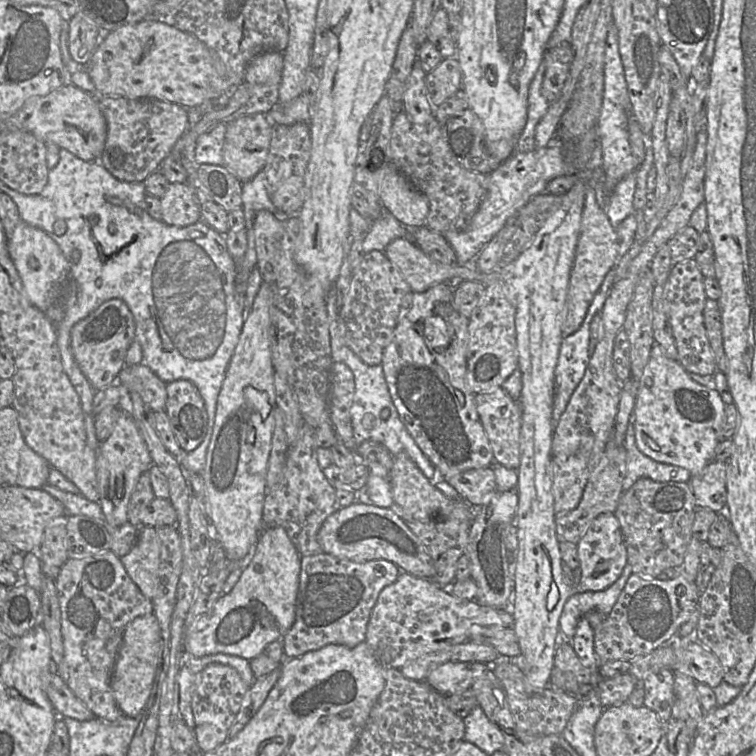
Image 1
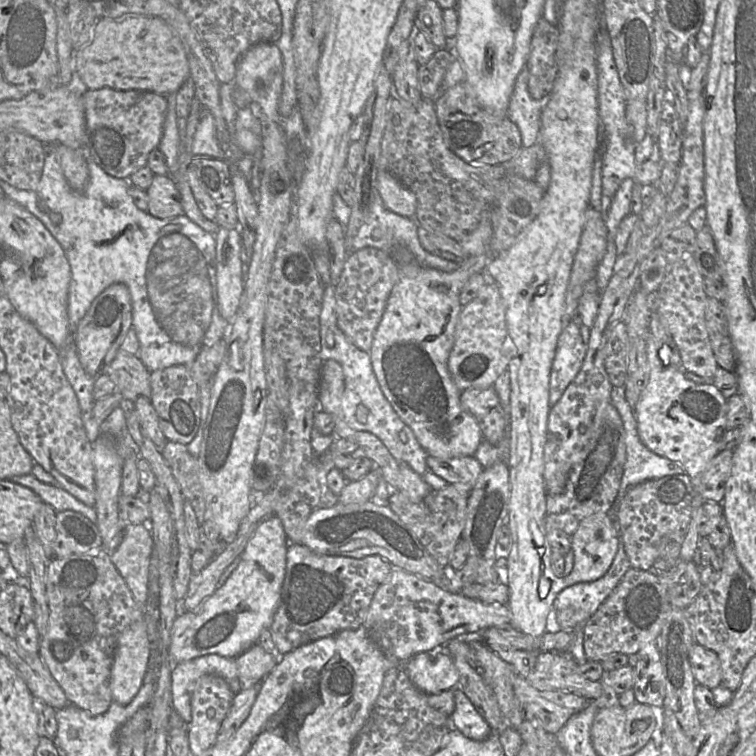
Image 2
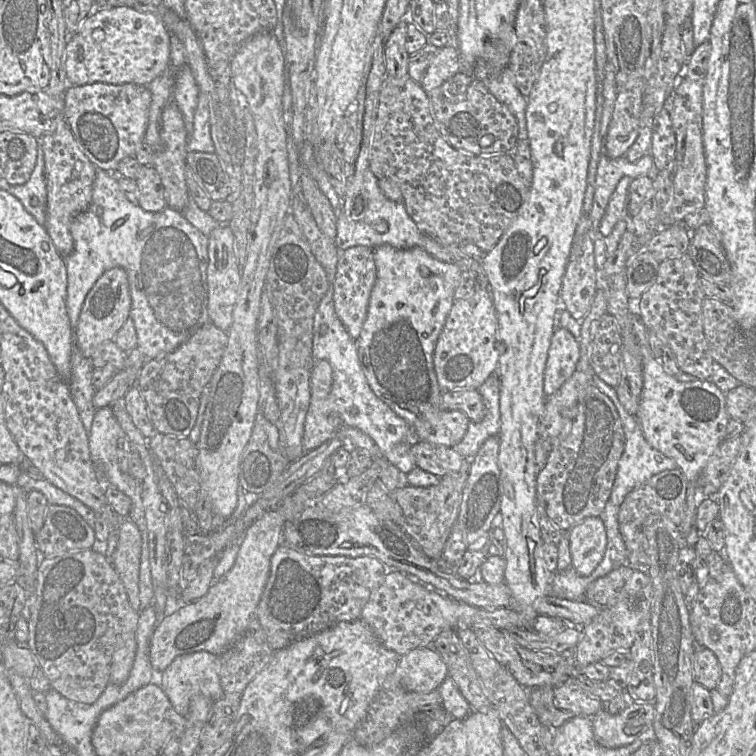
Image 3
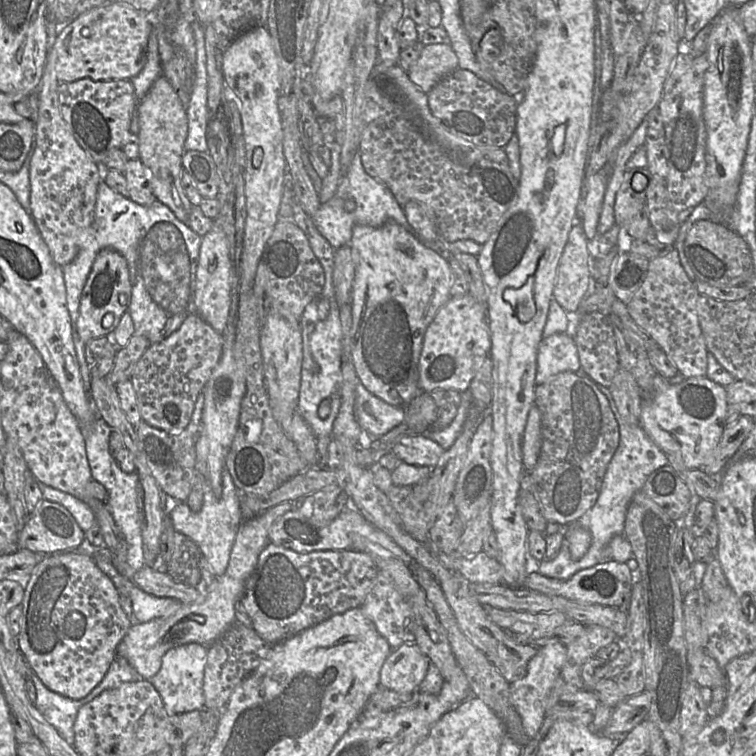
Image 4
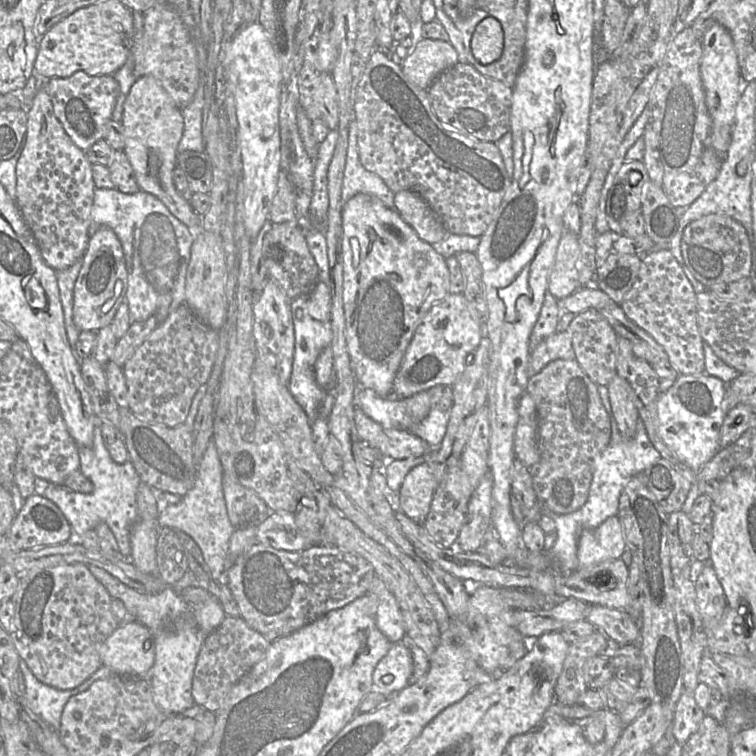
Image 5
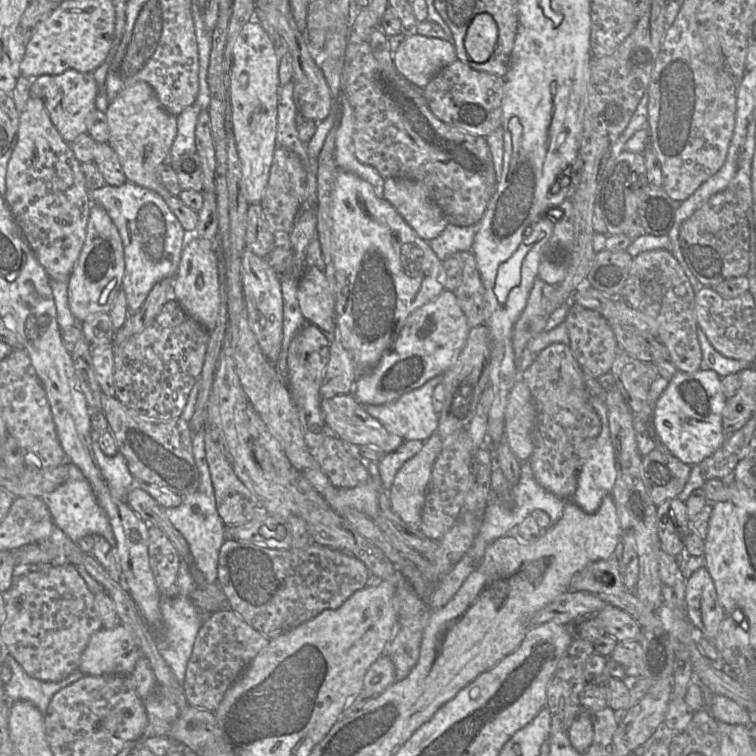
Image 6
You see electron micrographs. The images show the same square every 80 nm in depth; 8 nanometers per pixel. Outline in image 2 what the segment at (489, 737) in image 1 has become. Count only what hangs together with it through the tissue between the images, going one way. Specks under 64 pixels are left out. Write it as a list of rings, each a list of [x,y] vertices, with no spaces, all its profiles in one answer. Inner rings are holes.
[[[457,686],[453,689],[455,709],[449,716],[452,728],[459,730],[464,736],[475,741],[483,741],[494,731],[475,709],[470,699]]]

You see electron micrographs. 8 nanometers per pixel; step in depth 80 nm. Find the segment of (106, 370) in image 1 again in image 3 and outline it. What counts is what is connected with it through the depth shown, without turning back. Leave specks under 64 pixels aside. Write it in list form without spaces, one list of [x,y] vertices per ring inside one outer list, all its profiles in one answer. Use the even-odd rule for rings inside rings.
[[[120,267],[105,271],[88,292],[75,330],[82,354],[91,359],[95,349],[105,341],[113,341],[117,332],[130,317],[131,296],[127,273]]]

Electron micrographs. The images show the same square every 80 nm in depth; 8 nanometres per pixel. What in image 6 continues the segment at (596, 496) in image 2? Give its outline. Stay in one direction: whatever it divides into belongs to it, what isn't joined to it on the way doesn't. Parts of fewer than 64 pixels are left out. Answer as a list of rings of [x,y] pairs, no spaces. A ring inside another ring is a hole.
[[[554,343],[544,348],[533,364],[520,373],[520,378],[528,386],[535,405],[534,451],[530,458],[534,477],[544,489],[563,500],[569,500],[575,493],[583,455],[591,440],[601,432],[601,420],[590,404],[591,395],[585,385],[584,374],[570,347],[562,343]]]

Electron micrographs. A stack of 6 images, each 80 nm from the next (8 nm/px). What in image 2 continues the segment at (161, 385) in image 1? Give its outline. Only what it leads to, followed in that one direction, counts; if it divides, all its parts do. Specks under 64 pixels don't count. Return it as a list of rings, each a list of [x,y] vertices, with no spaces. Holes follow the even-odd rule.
[[[119,349],[115,358],[101,372],[110,376],[125,400],[133,402],[141,396],[150,398],[151,371],[136,355]]]

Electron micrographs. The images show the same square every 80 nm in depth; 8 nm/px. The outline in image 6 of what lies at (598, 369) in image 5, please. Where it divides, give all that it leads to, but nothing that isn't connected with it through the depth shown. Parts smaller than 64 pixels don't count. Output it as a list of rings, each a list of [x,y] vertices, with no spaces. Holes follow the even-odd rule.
[[[572,304],[565,323],[569,334],[569,347],[584,373],[595,379],[609,373],[618,350],[618,343],[609,323],[599,313],[579,304]]]

